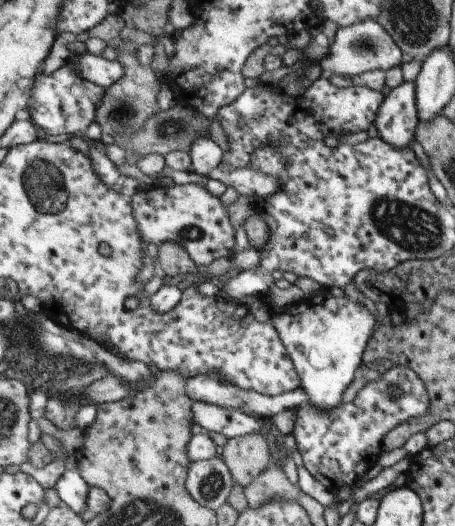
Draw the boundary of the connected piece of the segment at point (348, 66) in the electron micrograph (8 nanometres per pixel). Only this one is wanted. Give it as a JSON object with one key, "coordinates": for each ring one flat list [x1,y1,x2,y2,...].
{"coordinates":[[367,18,365,22,353,26,340,27,331,52,321,62,322,76,328,79,331,76,363,76,375,70,387,72,400,68,401,65,401,49,386,29,373,18]]}

